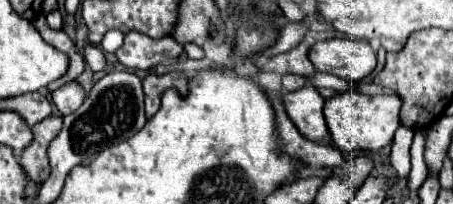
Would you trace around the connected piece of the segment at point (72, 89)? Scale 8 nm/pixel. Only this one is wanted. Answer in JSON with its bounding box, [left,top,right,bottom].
[51,82,85,116]

